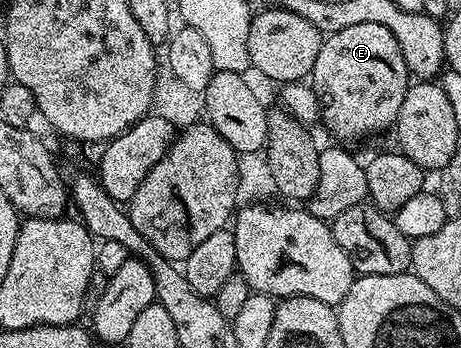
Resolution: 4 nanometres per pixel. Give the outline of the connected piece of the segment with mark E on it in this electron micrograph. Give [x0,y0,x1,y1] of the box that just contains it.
[308,22,412,142]

